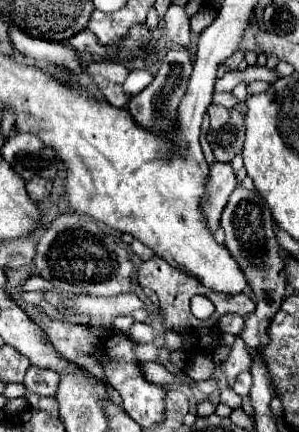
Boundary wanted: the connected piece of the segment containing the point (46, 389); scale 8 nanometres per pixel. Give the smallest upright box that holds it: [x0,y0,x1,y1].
[25,367,59,397]

